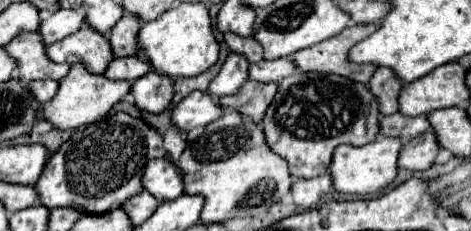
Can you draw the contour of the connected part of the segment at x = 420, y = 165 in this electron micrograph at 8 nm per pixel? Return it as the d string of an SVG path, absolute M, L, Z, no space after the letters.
M433 131L423 133L421 137L413 137L413 141L405 141L399 153L399 169L409 171L425 171L433 165L435 155L439 153L437 139L433 137Z

